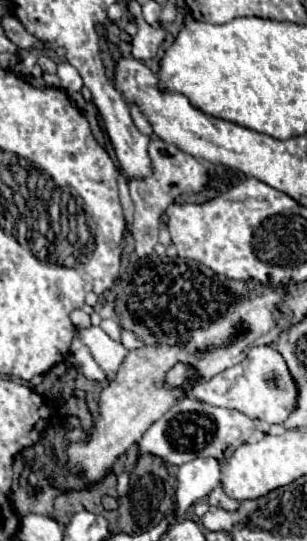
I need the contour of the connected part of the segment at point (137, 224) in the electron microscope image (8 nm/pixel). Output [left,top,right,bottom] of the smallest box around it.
[129,138,207,258]

